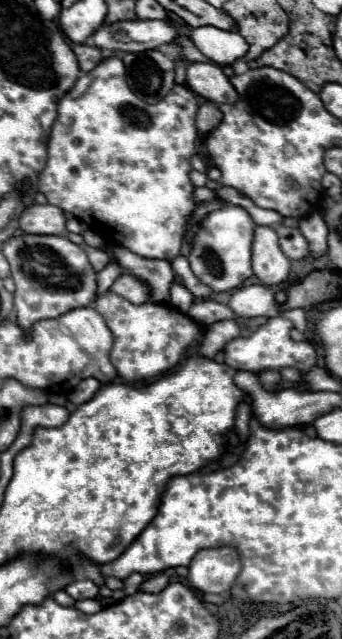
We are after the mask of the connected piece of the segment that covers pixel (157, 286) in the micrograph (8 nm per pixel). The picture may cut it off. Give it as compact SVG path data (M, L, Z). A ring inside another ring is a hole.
M112 245L114 259L126 267L132 275L144 279L152 289L152 301L168 303L168 289L174 279L174 271L170 261L156 261L156 259L142 259L132 251L126 251L122 245Z

